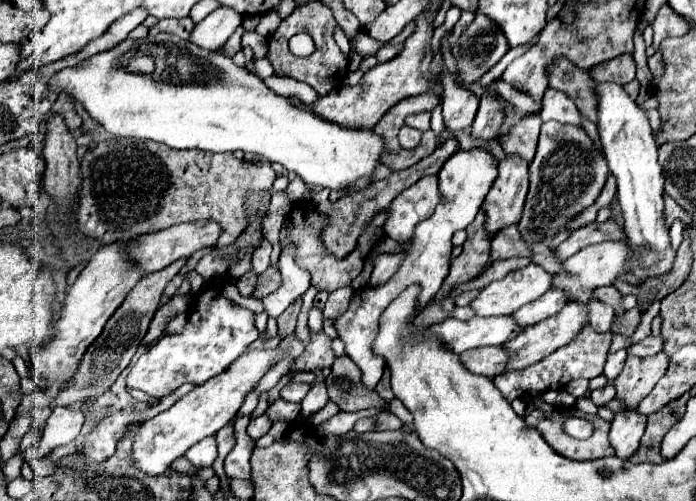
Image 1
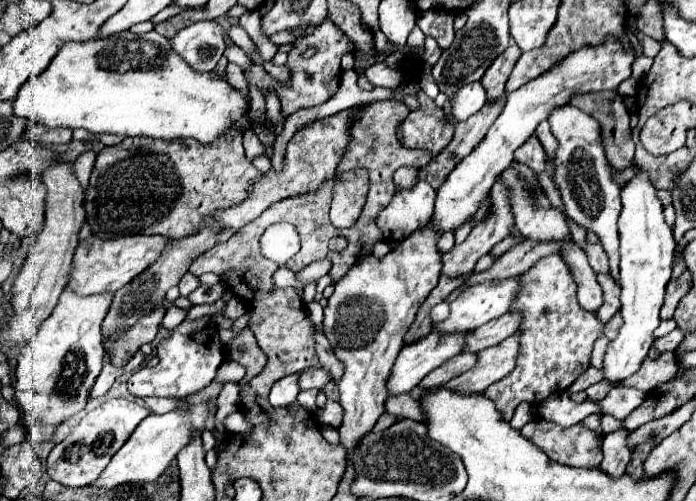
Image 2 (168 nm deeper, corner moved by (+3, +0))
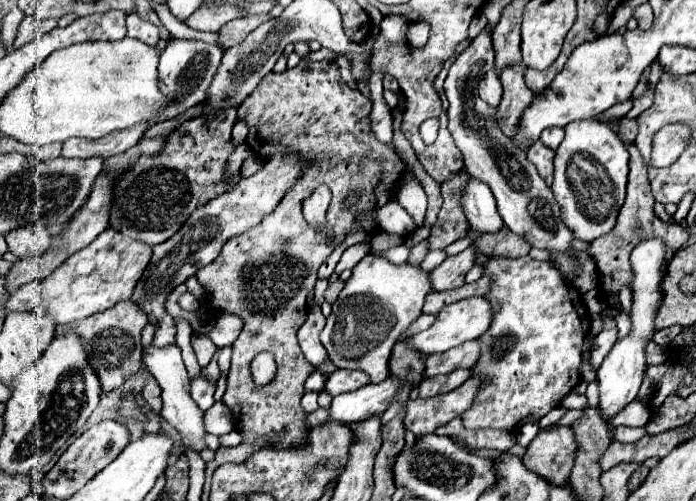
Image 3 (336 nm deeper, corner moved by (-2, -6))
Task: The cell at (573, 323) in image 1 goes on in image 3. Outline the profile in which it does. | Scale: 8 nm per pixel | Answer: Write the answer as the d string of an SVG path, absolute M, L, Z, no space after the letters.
M471 376L465 384L455 388L449 394L433 396L427 400L407 400L407 414L405 414L405 428L411 430L417 438L423 434L431 434L437 426L451 422L453 418L461 416L477 396L479 378Z

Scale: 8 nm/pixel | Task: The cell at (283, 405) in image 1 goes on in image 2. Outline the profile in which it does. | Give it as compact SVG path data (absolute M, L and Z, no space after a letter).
M298 374L294 376L286 376L282 380L278 380L272 390L270 390L270 404L272 406L286 406L286 404L294 404L296 402L296 396L298 396L298 384L296 384L296 378Z

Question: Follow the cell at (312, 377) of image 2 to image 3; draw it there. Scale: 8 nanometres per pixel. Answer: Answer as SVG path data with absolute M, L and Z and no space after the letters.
M335 370L329 374L329 380L325 384L325 392L331 396L357 390L361 386L367 386L371 380L361 370Z

